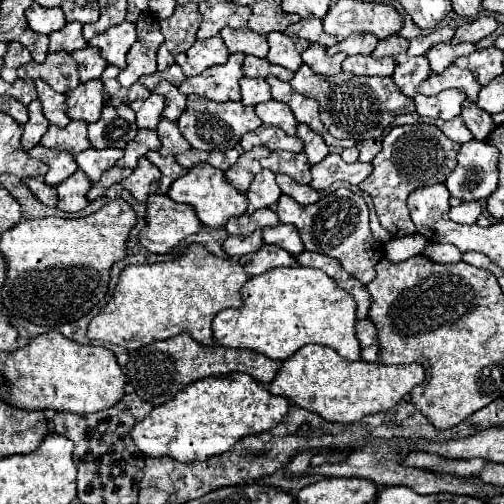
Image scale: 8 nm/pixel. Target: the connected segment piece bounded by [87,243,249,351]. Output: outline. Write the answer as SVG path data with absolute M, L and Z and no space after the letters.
M197 243L189 245L183 251L183 255L173 259L173 261L153 263L153 265L129 265L121 271L119 283L117 283L115 293L109 299L109 303L89 323L87 337L95 339L95 341L105 341L105 343L111 343L111 345L119 345L127 351L139 349L141 345L147 345L147 343L153 343L153 341L171 339L179 333L191 335L201 345L213 345L215 339L213 339L211 321L215 319L215 315L219 311L243 305L241 287L247 283L247 279L249 277L247 277L243 265L233 263L231 259L215 257L203 245L197 245Z

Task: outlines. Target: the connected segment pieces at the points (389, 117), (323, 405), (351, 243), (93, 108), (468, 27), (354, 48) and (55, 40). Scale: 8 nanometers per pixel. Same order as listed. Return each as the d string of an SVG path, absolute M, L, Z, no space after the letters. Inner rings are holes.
M301 65L291 79L297 93L317 99L321 105L321 121L337 139L375 139L393 123L397 115L413 113L413 97L399 93L399 87L387 77L357 77L353 73L337 73L331 77L315 73L309 65Z
M307 345L283 361L277 377L269 385L269 391L273 395L289 397L289 401L319 413L327 421L353 423L365 415L395 407L395 403L409 395L415 385L423 383L423 379L425 369L421 363L385 365L379 361L367 363L363 359L347 361L331 347Z
M337 189L335 193L325 195L315 205L299 205L293 197L281 195L277 203L277 215L281 223L291 223L301 233L301 241L307 251L329 255L341 261L343 269L359 279L363 285L375 277L375 265L383 259L383 243L375 241L369 229L369 213L361 195L349 189Z
M93 79L87 83L79 83L71 93L67 91L67 113L69 119L81 119L93 123L101 117L103 109L103 83L101 79Z
M481 17L477 21L471 21L471 23L465 23L461 27L455 29L455 35L451 39L451 43L463 43L463 41L469 41L469 43L477 43L479 39L491 35L495 29L497 29L497 19L495 17Z
M355 33L355 35L349 35L347 39L335 43L333 47L329 47L327 53L329 55L335 55L335 53L343 51L347 55L371 55L371 51L375 49L377 41L379 39L375 35L371 35L371 33L363 33L363 35L357 35Z
M73 21L73 23L67 23L63 29L59 31L53 31L49 35L51 39L51 45L49 45L49 51L77 51L77 49L85 49L87 47L87 41L83 39L83 33L81 33L83 25L79 21Z

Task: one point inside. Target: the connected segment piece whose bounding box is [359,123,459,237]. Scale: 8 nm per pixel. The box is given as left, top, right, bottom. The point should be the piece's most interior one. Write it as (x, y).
(413, 156)

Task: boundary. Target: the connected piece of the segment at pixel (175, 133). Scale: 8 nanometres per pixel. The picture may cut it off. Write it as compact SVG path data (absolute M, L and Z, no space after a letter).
M165 117L161 119L161 123L159 123L159 127L157 127L157 135L159 135L159 139L161 139L161 149L159 149L159 153L161 153L163 157L167 157L167 155L177 155L177 153L183 153L183 151L191 149L191 145L189 145L189 143L185 141L185 137L181 135L179 127L177 127L175 123L167 121Z

